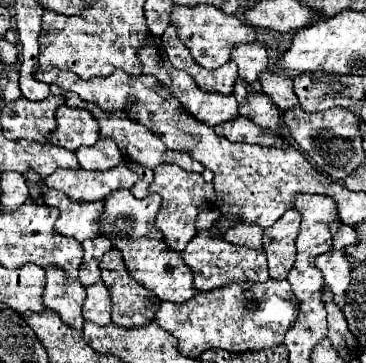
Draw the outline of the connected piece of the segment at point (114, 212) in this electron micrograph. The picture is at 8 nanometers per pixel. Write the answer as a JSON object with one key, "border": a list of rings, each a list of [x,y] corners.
{"border":[[[120,189],[104,197],[104,213],[102,219],[102,235],[108,235],[114,243],[114,247],[122,253],[124,263],[128,271],[150,291],[154,291],[162,301],[174,301],[184,303],[186,299],[192,299],[196,295],[196,289],[192,287],[192,271],[188,271],[188,265],[182,259],[180,251],[172,251],[168,243],[164,241],[162,233],[156,227],[156,213],[160,209],[160,197],[156,193],[148,193],[144,199],[136,199],[130,189]]]}

